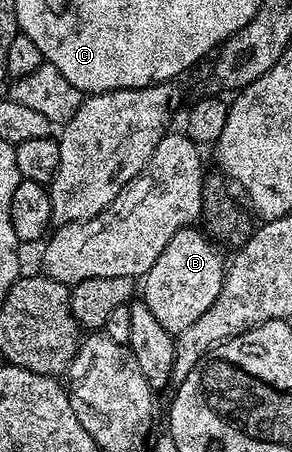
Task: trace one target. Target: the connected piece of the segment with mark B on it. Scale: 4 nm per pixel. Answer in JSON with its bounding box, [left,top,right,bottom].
[142,227,226,335]

